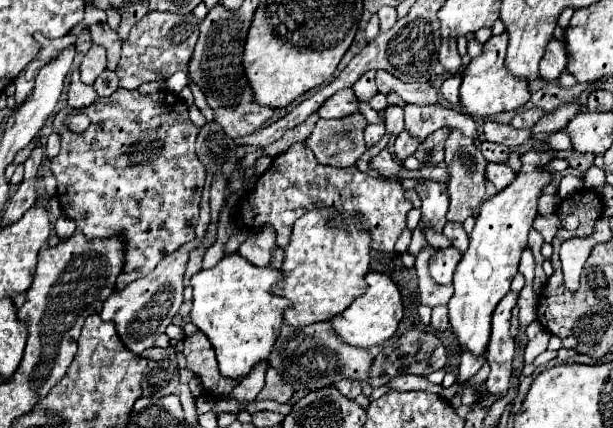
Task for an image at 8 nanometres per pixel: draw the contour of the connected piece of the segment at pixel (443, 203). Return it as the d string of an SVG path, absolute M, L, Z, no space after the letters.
M418 179L418 185L414 189L422 201L420 227L424 229L426 225L432 225L440 233L446 225L446 211L450 205L450 199L446 197L446 183Z

